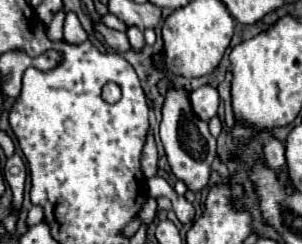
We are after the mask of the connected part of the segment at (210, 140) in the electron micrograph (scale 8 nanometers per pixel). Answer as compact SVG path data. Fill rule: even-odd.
M179 88L179 90L167 92L165 104L163 104L163 120L161 120L159 136L165 146L165 154L167 154L167 160L169 160L173 174L177 178L181 178L191 190L201 190L209 180L211 162L217 156L217 150L215 150L217 140L211 136L207 122L201 122L193 114L187 90Z

